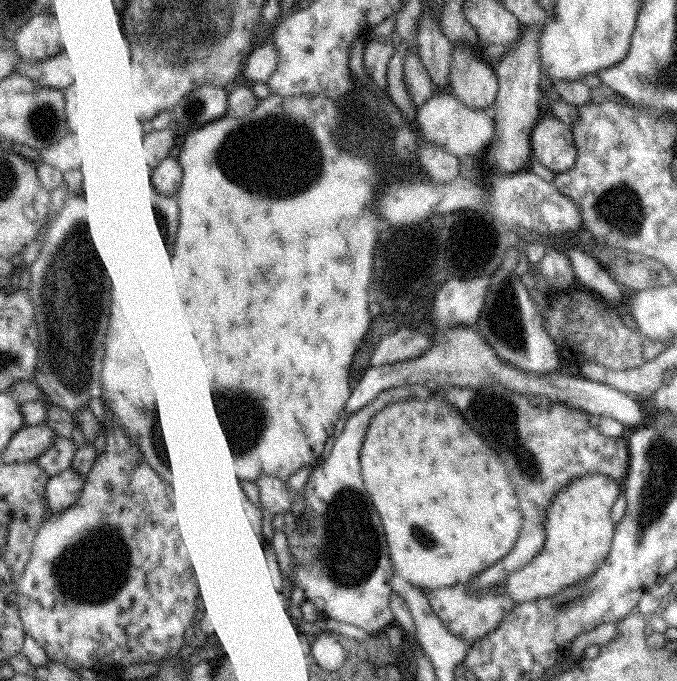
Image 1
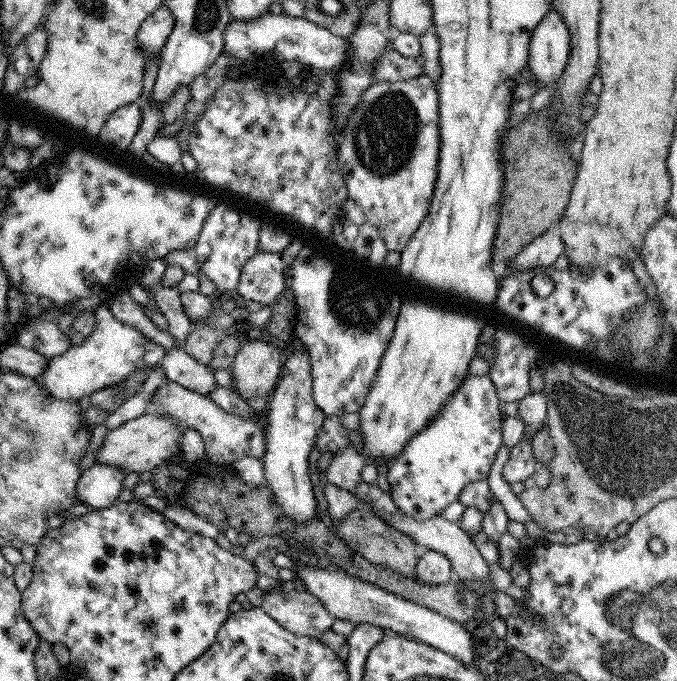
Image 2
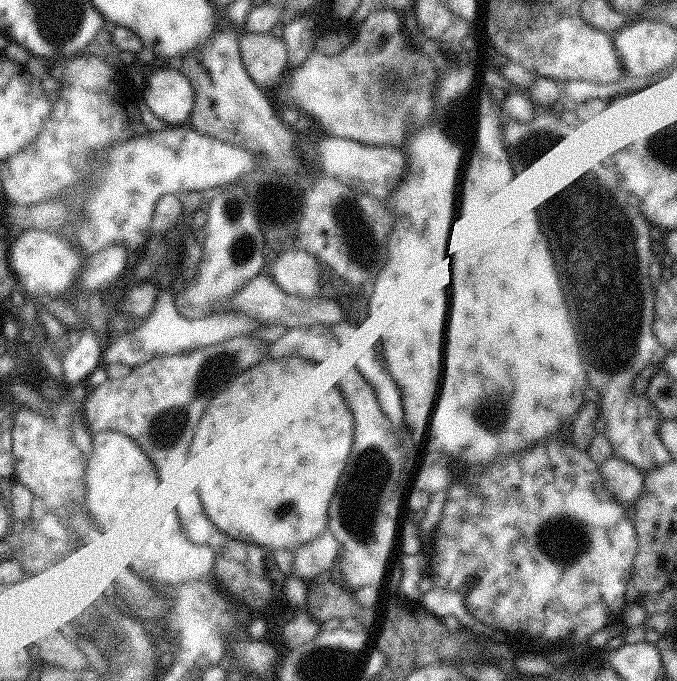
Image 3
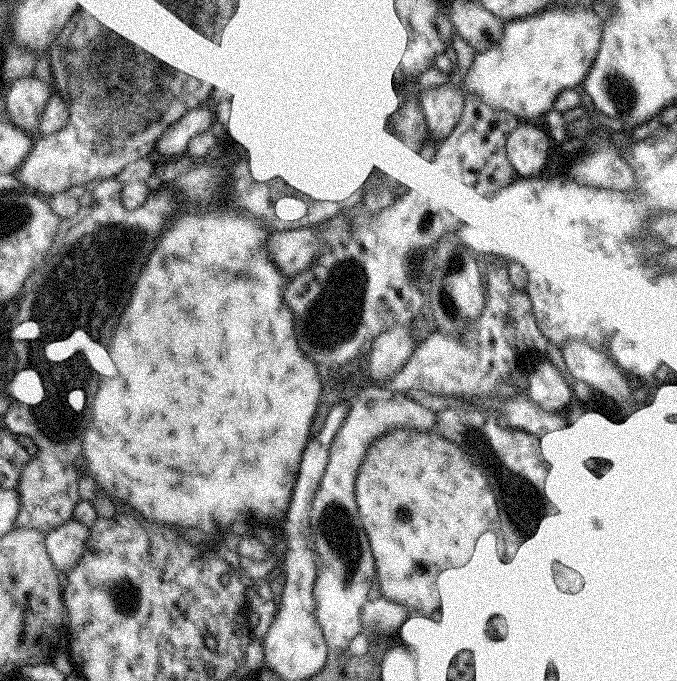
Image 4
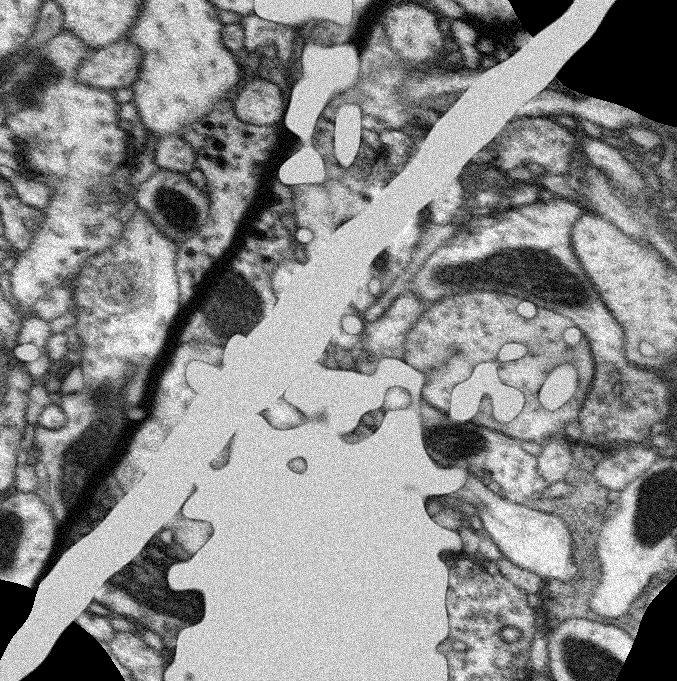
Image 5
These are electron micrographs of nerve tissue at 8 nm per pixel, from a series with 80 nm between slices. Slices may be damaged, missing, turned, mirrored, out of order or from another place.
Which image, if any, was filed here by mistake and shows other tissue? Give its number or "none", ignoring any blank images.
2

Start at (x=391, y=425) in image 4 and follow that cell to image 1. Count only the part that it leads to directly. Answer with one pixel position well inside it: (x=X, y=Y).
(x=342, y=560)

